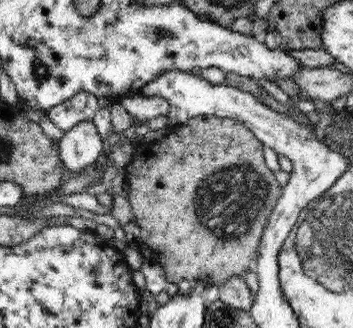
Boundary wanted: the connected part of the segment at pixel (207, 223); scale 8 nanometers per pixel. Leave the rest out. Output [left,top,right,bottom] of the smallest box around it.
[126,115,282,289]

